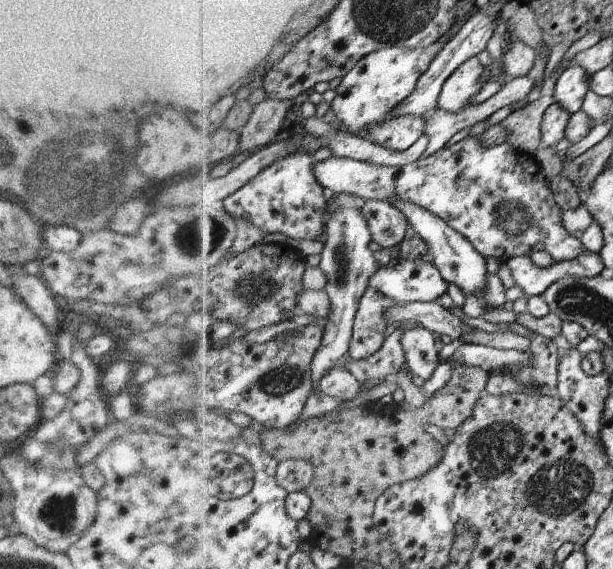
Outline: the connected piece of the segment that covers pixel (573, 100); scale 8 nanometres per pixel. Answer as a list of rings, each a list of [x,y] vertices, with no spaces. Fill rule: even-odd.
[[[570,66],[560,74],[554,87],[553,100],[570,115],[581,109],[589,91],[590,75],[580,66]]]

